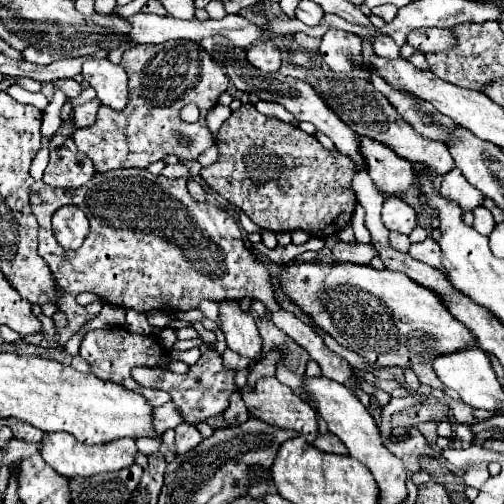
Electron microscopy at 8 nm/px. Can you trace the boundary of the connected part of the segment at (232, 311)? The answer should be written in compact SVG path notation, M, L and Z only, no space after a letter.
M222 301L220 303L220 323L226 343L232 351L248 357L254 361L254 357L262 349L262 339L256 329L256 321L248 311L240 309L238 301Z

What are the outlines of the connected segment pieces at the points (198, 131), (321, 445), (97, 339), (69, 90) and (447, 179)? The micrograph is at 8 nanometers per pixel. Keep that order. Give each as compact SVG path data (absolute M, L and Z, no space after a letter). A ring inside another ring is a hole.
M176 39L162 45L132 45L126 47L120 65L130 77L126 109L110 111L110 107L100 105L96 123L88 129L78 129L72 135L78 151L92 159L96 171L104 173L122 167L146 169L166 155L188 161L214 145L214 135L206 127L206 113L218 103L220 93L228 89L228 77L200 43ZM188 103L198 105L200 121L184 123L180 119L180 109ZM178 137L186 137L188 145L180 143Z
M326 433L326 435L318 435L314 439L314 445L322 451L330 451L330 453L340 453L340 455L346 455L346 447L340 443L340 439L334 435L334 433Z
M122 327L98 329L98 331L86 333L86 337L80 345L80 355L90 363L90 373L94 373L96 377L100 377L104 381L112 381L112 383L118 383L118 385L122 385L126 389L134 389L134 391L140 389L140 385L136 381L132 381L132 377L130 377L130 371L134 367L142 367L142 365L166 367L168 365L168 361L164 359L164 349L158 345L154 335L140 337Z
M66 79L66 81L56 81L54 83L56 89L64 89L66 97L78 97L82 91L82 85L78 85L74 79Z
M453 169L443 177L440 194L449 201L460 203L464 211L472 211L484 200L482 193L464 178L459 169Z

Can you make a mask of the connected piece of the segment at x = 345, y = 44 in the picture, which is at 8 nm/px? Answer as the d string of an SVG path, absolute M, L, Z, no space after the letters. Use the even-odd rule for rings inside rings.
M328 29L322 35L320 55L324 63L336 73L346 73L350 77L360 77L366 81L370 77L366 71L362 71L362 67L354 65L362 63L362 39L358 39L352 33L340 29ZM350 57L354 57L354 63L350 63Z

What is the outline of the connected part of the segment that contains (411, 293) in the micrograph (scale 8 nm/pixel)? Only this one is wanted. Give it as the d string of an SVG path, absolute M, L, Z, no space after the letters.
M292 261L282 267L278 279L284 295L306 315L310 315L316 327L334 337L342 347L364 357L364 361L374 367L408 367L414 363L432 363L432 359L438 355L476 345L474 335L446 311L440 297L414 283L404 273L388 269L376 271L370 265L354 265L346 261Z

